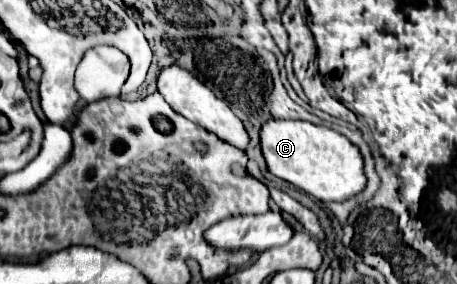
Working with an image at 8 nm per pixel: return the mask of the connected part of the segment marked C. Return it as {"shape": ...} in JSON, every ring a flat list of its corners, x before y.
{"shape":[[268,120,260,128,260,148,266,166,274,176,302,188,320,202,342,202,362,192,366,186,360,150,348,142,348,138,326,126,302,120]]}

